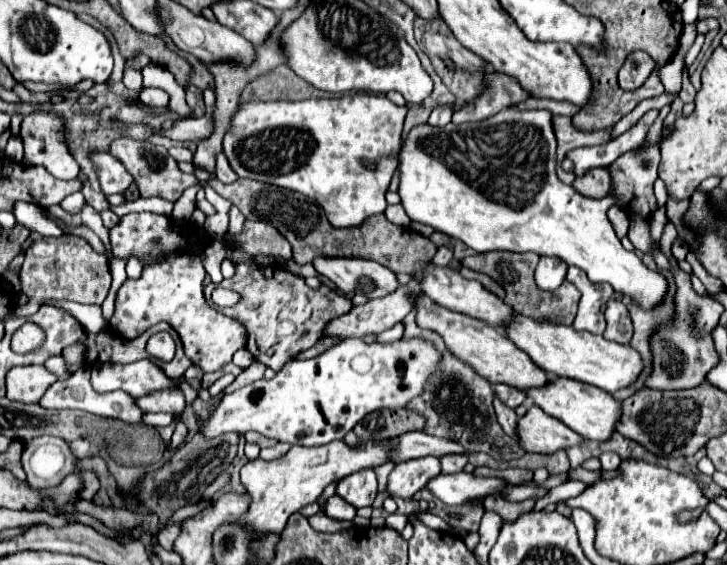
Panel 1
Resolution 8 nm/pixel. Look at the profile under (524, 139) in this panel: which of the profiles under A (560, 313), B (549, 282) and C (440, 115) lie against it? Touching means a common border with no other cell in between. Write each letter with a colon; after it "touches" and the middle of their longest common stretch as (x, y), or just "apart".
A: touches (510, 251)
B: touches (555, 257)
C: touches (438, 125)

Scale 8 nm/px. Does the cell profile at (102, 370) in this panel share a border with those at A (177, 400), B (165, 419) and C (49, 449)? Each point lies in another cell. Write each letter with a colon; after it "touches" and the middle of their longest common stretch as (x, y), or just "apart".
A: touches (155, 392)
B: apart
C: apart

